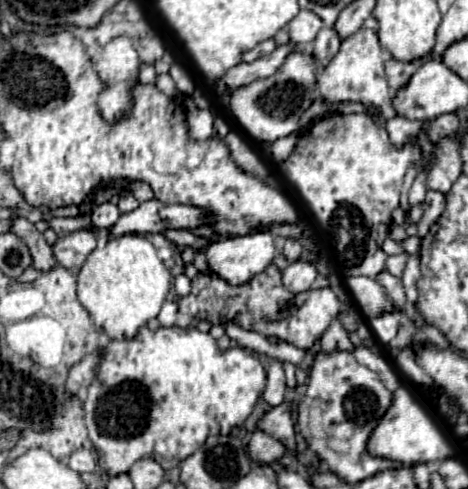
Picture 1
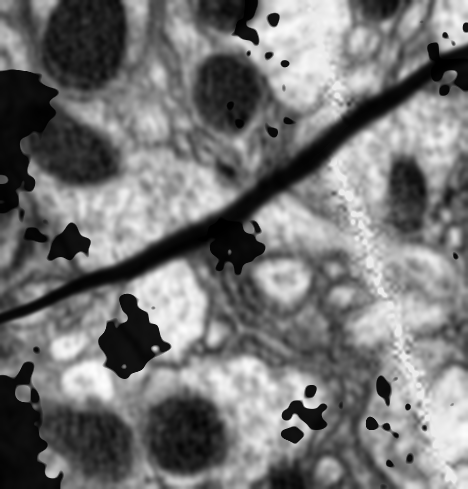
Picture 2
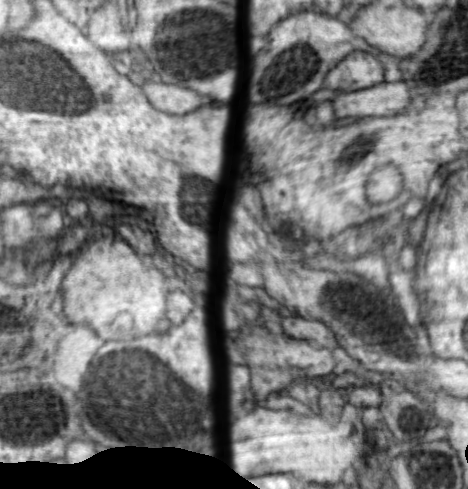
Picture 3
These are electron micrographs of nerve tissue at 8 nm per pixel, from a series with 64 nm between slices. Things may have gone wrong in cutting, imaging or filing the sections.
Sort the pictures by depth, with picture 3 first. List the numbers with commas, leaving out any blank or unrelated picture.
3, 2, 1

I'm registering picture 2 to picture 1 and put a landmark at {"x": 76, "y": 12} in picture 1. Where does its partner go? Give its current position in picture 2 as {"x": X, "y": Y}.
{"x": 106, "y": 86}

